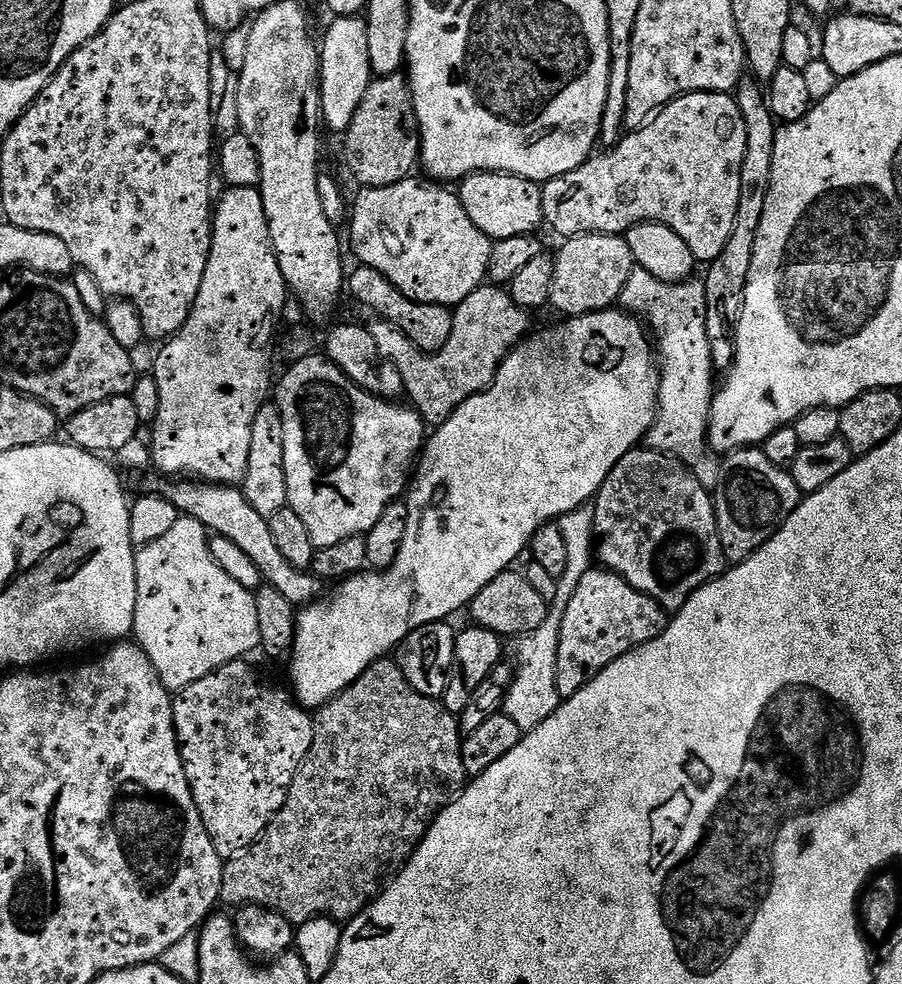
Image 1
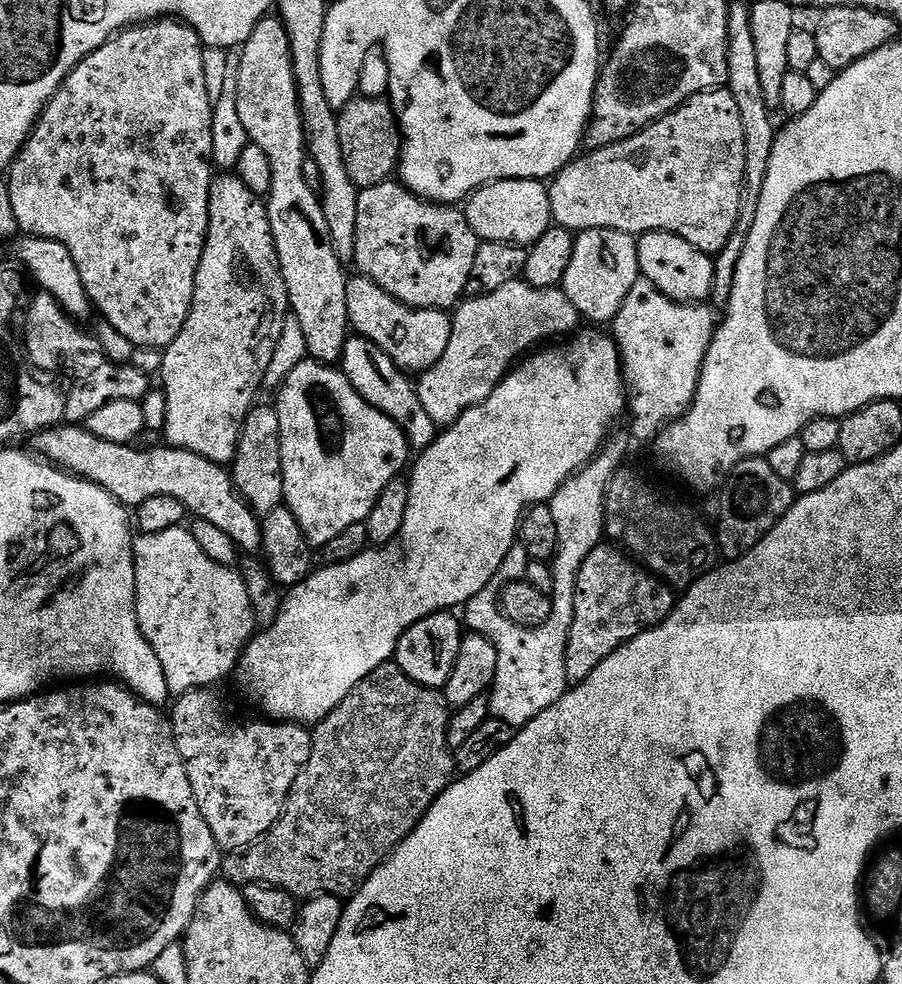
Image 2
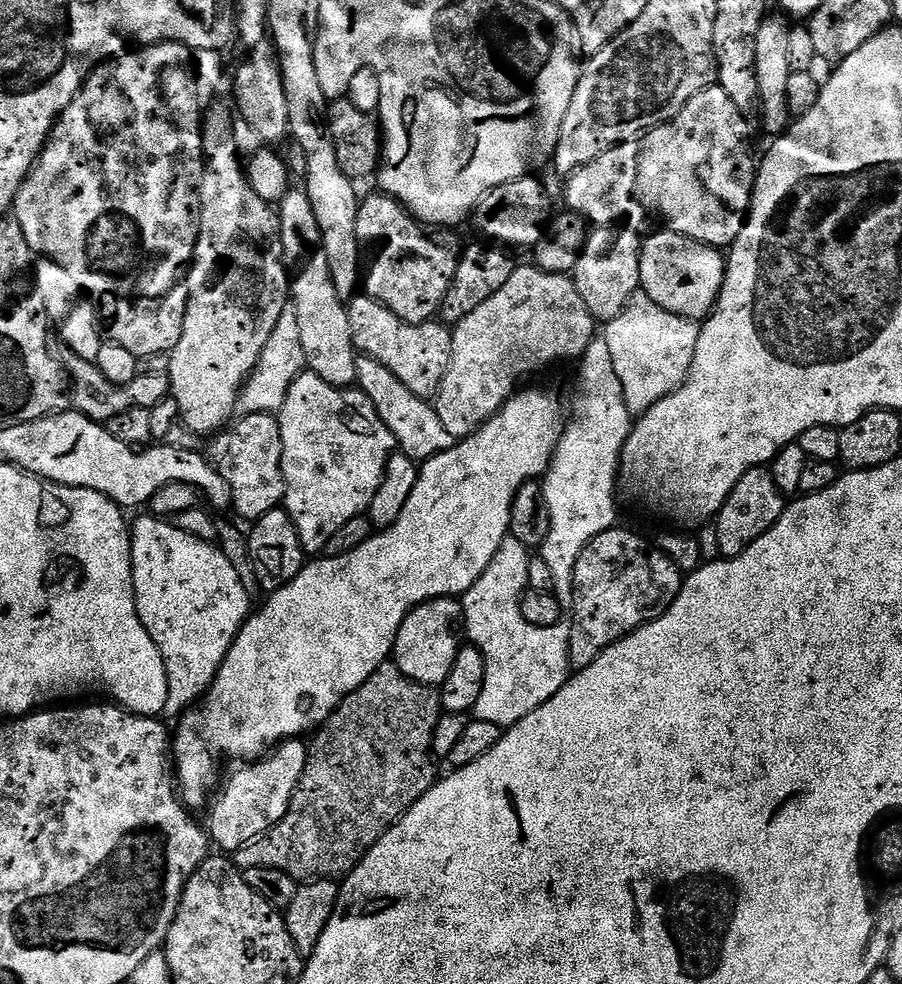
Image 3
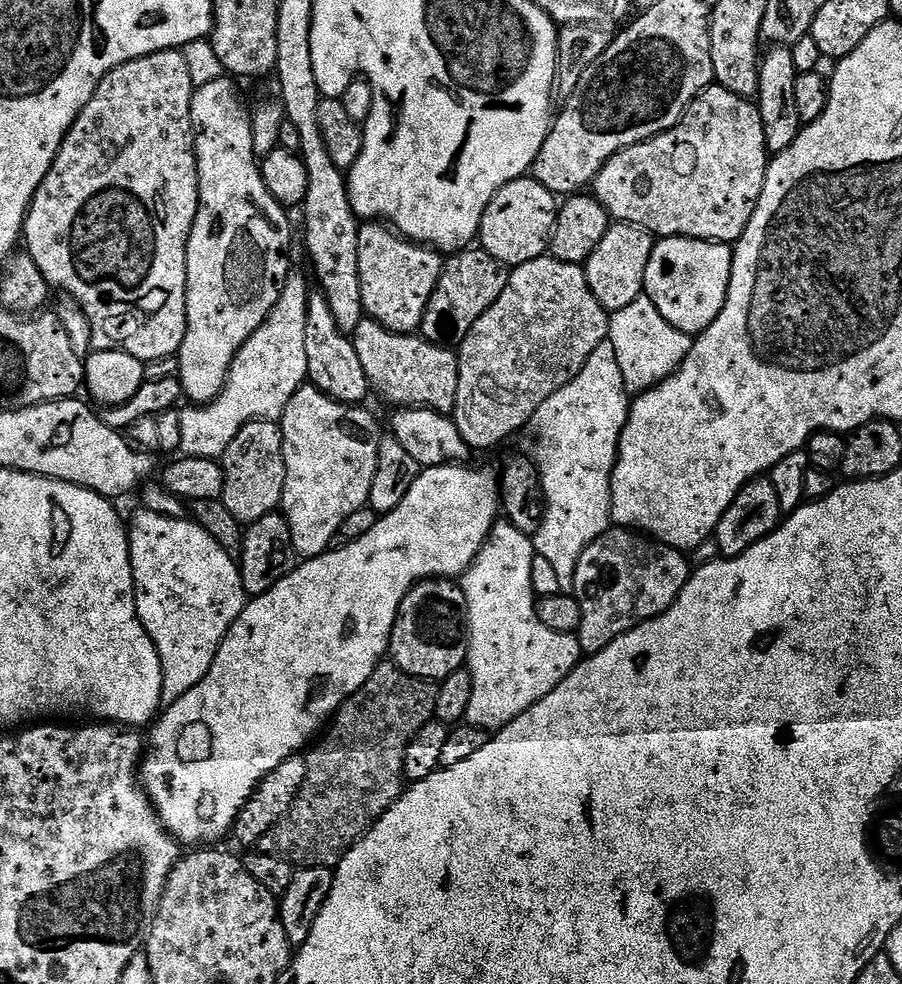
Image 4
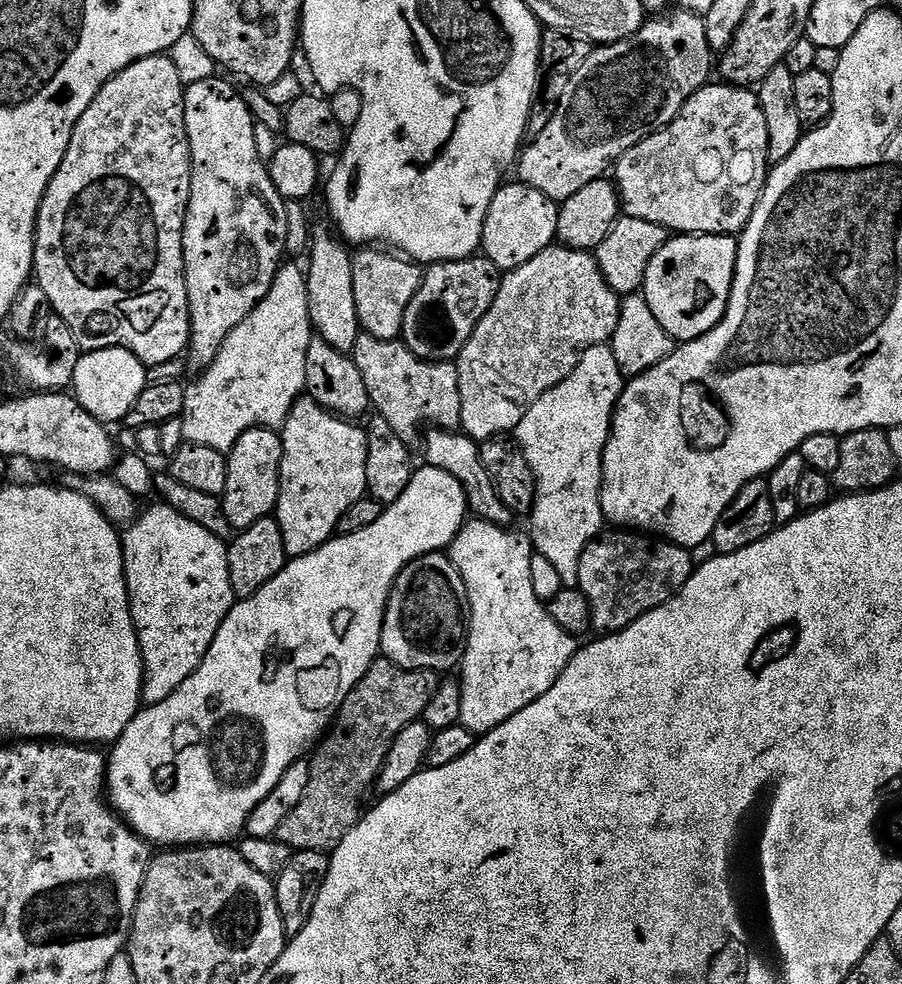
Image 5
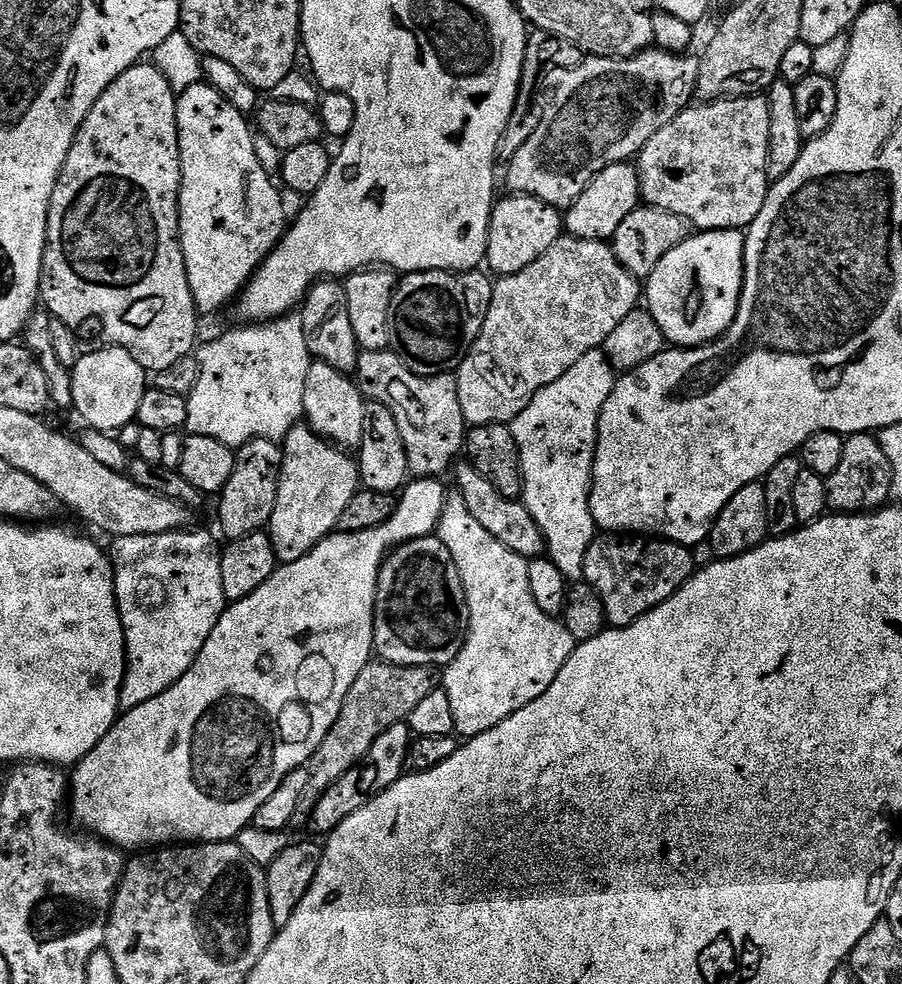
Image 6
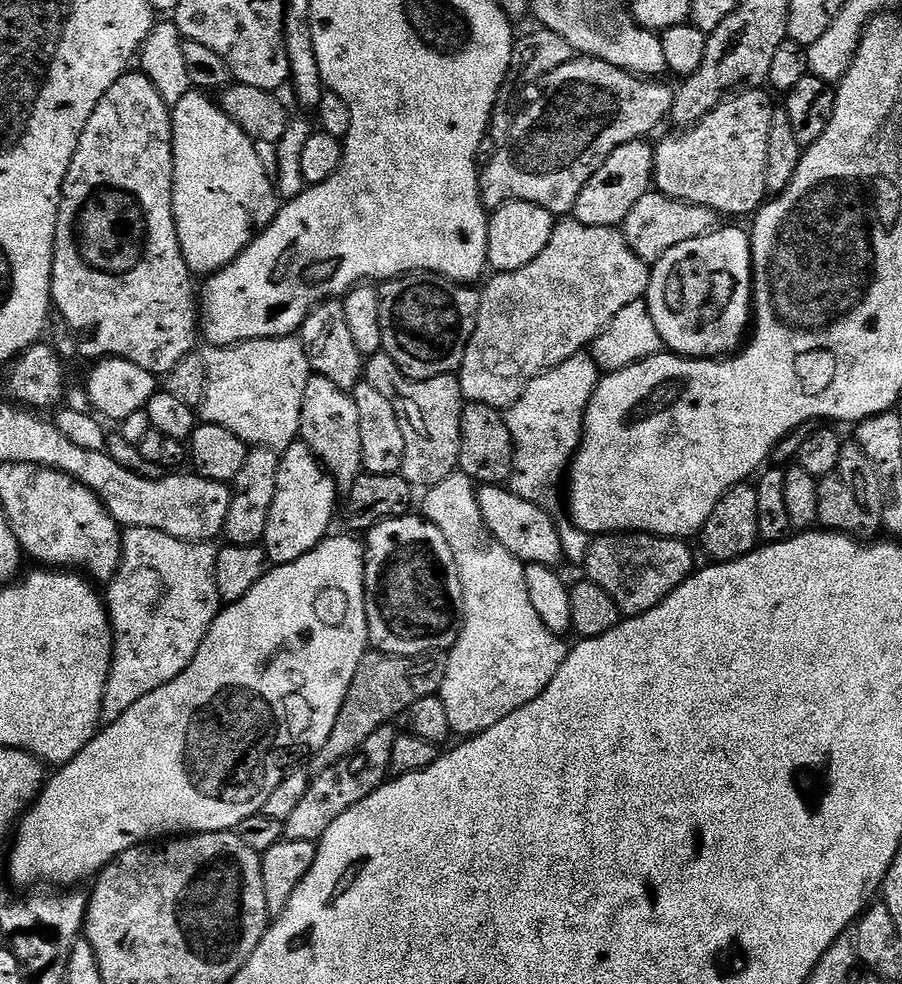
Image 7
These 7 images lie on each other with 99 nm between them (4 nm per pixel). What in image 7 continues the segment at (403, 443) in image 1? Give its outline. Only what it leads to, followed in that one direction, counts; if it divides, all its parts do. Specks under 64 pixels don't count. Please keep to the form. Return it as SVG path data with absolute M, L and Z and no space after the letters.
M302 442L283 449L278 470L278 490L274 490L274 506L270 506L270 522L262 541L264 553L273 565L292 564L310 554L329 535L332 519L337 519L338 489L332 475Z

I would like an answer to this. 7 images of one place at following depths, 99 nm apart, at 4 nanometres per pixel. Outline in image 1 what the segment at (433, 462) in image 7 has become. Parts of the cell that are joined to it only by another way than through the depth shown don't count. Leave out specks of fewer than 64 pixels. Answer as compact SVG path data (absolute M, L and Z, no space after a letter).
M356 266L353 272L351 269L346 276L346 292L347 295L352 295L362 307L373 308L379 319L387 320L392 327L397 328L402 334L406 334L406 338L410 342L414 342L416 347L425 354L437 352L442 346L446 346L446 342L450 338L453 314L451 307L442 304L419 304L406 298L406 294L402 294L402 290L398 290L386 278L382 278L382 274L378 274L378 270L370 270L363 266Z

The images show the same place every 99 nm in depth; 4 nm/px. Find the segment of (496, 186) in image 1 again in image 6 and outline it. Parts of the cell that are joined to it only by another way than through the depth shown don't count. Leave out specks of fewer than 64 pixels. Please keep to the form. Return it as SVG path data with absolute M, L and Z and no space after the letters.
M508 194L505 197L505 200L495 201L488 227L486 264L497 277L518 274L518 270L526 270L530 262L538 262L538 258L542 258L542 254L546 254L564 232L561 209L542 202L536 196Z

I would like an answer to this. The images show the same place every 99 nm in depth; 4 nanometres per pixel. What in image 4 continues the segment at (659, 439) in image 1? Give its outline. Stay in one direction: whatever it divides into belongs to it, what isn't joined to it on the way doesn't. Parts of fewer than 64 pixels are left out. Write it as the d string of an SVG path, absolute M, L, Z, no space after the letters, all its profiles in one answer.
M643 294L609 317L608 335L617 355L624 385L632 394L648 391L671 376L692 349L693 341L684 332L670 326L650 298Z

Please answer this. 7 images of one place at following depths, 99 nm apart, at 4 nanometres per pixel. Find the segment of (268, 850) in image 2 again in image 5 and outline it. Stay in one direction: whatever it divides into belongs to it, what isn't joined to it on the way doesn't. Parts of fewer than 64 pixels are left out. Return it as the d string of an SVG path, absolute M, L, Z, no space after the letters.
M377 658L354 690L350 690L336 719L311 753L308 760L310 782L306 785L306 794L302 794L302 802L294 806L290 818L278 826L275 839L290 846L293 852L328 854L337 848L342 838L346 838L346 834L360 821L360 799L368 791L373 791L394 738L398 738L406 726L417 723L423 717L440 682L441 677L435 672L400 668L394 662Z

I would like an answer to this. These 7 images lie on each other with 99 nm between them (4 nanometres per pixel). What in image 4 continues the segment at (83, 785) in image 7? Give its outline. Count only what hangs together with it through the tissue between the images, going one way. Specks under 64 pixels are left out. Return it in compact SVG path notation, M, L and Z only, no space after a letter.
M453 462L440 464L437 468L423 469L414 482L414 486L410 486L410 490L406 490L406 498L402 498L402 502L394 510L383 513L377 519L376 525L371 528L370 534L362 534L362 538L358 538L354 542L333 547L312 560L297 563L291 574L282 578L282 582L278 582L270 590L266 590L266 594L251 597L245 604L240 617L234 622L234 626L230 626L222 646L218 646L218 654L214 654L214 662L210 666L206 678L202 678L202 682L198 682L198 686L194 686L194 690L186 690L186 694L182 694L182 698L178 698L178 702L167 705L157 715L150 728L152 733L147 733L146 736L146 751L142 757L138 775L144 792L159 814L165 830L177 842L184 846L187 844L192 844L188 846L219 845L216 843L227 832L229 835L235 829L238 814L246 806L248 799L256 793L256 787L270 773L278 770L278 766L282 766L282 762L286 762L286 758L307 749L313 737L331 721L339 708L344 705L346 698L350 698L357 692L366 682L366 678L370 678L370 674L374 674L374 670L389 655L394 622L398 618L402 598L406 598L409 590L420 580L463 577L465 570L474 562L478 550L484 545L484 539L490 534L492 527L498 523L498 513L501 511L500 482L497 473L491 472L488 468L464 467L468 466L461 466L459 463Z

